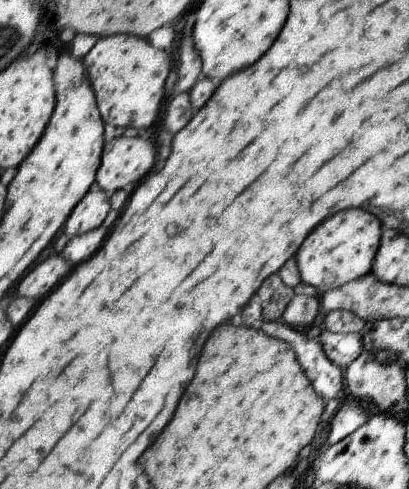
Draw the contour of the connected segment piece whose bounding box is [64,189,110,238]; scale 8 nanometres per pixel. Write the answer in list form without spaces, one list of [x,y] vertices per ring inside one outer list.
[[[102,189],[90,190],[86,193],[80,204],[74,208],[72,216],[66,221],[64,232],[72,238],[72,236],[78,236],[78,234],[98,228],[104,222],[106,214],[110,212],[108,197]]]

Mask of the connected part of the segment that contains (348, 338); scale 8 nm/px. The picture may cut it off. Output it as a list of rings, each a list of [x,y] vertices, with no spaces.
[[[322,330],[318,341],[332,362],[344,370],[363,349],[364,335],[361,333],[335,333]]]

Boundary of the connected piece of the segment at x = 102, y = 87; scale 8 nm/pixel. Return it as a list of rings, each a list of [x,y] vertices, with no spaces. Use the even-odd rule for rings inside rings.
[[[133,34],[100,38],[86,54],[86,70],[97,91],[98,110],[106,124],[152,131],[164,102],[164,84],[170,72],[170,56],[158,50],[148,39]]]

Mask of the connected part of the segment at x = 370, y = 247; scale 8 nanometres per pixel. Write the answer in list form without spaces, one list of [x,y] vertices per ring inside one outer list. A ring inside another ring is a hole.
[[[344,210],[342,214],[334,214],[328,218],[306,238],[306,246],[302,246],[302,254],[296,254],[301,280],[314,286],[319,294],[337,289],[347,282],[366,276],[373,268],[376,260],[378,244],[381,244],[380,222],[366,210]]]

